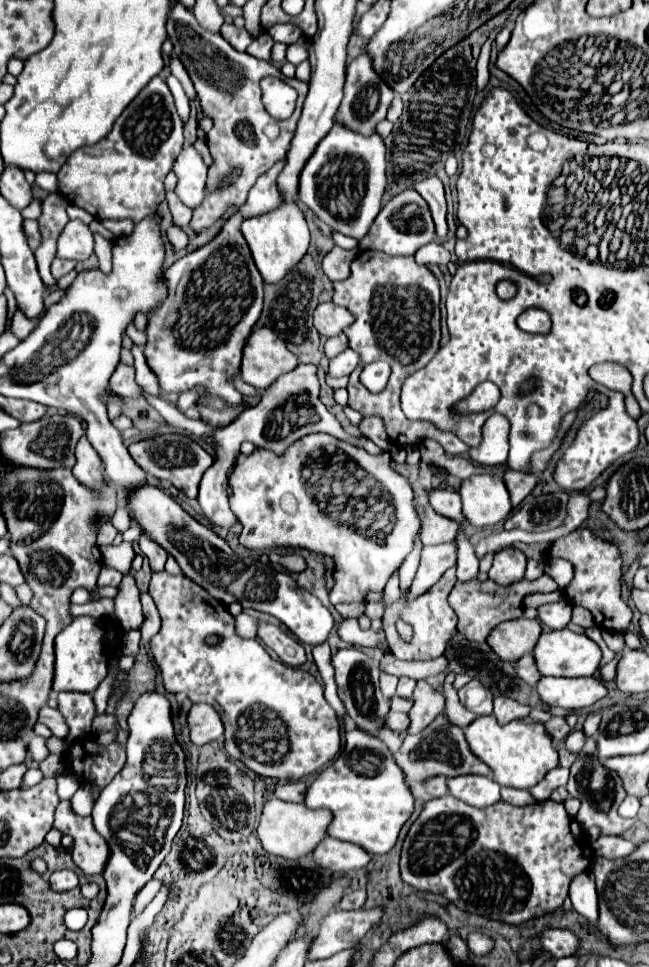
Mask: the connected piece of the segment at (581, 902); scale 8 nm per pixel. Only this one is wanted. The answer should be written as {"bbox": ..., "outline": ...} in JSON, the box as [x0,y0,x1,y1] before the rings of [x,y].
{"bbox":[569,872,599,924],"outline":[[[587,872],[585,876],[579,876],[577,880],[573,880],[571,890],[569,890],[569,898],[573,902],[573,908],[589,922],[589,924],[597,924],[599,918],[599,910],[597,910],[597,890],[593,884],[593,874]]]}

